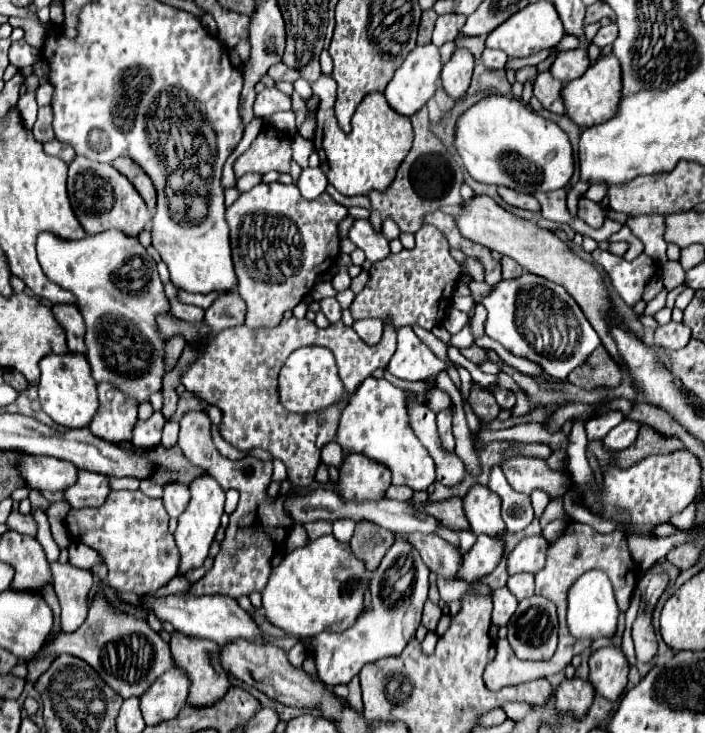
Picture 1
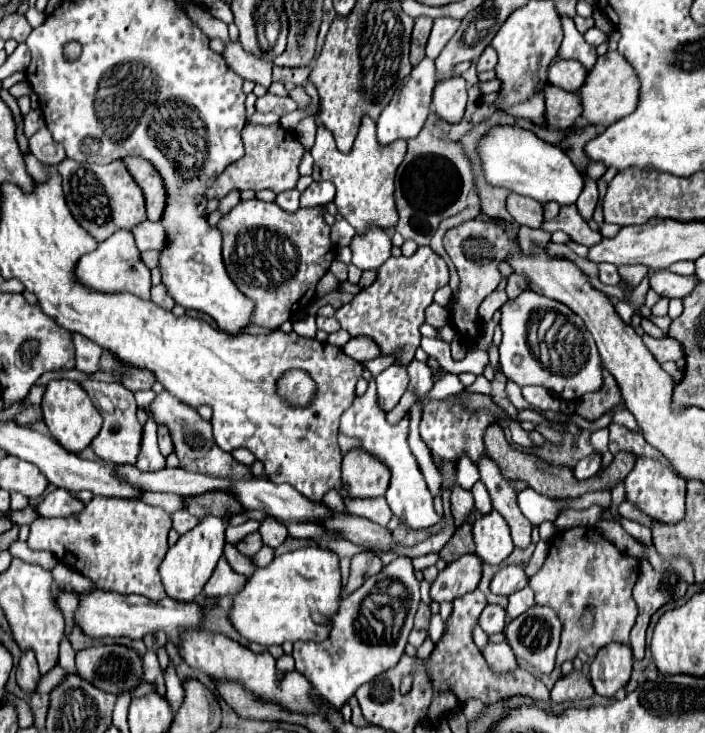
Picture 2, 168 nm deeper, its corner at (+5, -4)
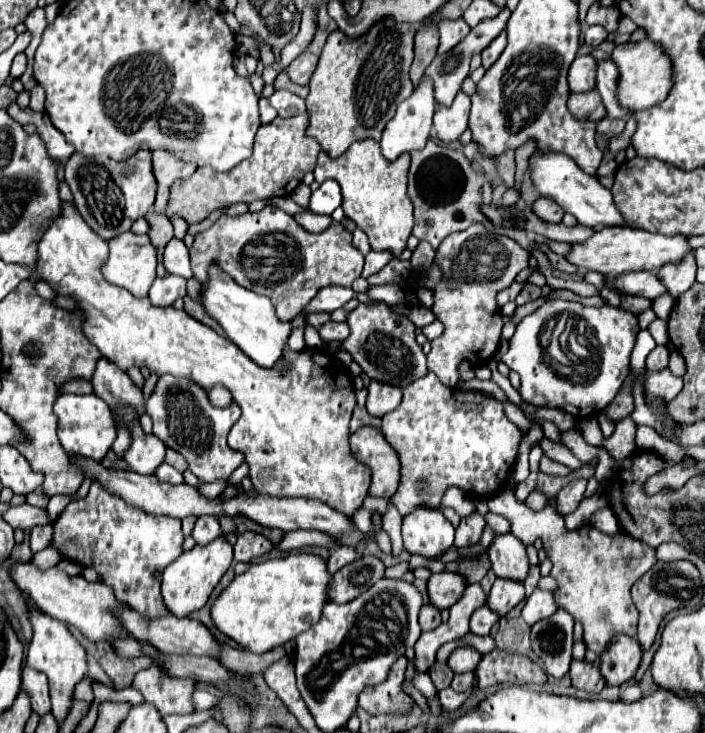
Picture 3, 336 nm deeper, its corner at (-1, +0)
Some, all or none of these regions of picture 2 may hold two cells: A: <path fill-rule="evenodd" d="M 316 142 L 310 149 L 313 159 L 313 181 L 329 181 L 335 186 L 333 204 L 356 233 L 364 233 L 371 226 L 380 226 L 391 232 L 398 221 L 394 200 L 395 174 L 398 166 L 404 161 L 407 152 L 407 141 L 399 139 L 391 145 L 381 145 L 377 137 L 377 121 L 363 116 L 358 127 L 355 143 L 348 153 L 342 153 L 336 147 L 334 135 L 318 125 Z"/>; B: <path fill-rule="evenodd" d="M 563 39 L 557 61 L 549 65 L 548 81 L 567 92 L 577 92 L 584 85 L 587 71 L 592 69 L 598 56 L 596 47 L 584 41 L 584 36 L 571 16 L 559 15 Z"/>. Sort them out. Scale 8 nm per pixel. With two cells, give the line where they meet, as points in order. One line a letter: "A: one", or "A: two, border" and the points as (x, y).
A: one
B: two, border (557, 59), (577, 59), (587, 70)

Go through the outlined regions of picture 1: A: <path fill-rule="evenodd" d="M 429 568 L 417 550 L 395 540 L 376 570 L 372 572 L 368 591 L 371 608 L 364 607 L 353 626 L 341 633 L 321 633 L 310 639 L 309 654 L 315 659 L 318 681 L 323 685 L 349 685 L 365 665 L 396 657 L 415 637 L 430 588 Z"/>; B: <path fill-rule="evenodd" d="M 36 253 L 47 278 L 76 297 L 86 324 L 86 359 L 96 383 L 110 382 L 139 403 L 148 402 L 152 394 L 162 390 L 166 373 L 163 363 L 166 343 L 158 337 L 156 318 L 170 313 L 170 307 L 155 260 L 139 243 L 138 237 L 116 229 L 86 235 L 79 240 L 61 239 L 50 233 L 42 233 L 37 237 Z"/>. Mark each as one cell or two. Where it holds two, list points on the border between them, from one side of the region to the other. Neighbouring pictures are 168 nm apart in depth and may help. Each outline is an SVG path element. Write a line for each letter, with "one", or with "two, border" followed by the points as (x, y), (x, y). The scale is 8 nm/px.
A: one
B: one

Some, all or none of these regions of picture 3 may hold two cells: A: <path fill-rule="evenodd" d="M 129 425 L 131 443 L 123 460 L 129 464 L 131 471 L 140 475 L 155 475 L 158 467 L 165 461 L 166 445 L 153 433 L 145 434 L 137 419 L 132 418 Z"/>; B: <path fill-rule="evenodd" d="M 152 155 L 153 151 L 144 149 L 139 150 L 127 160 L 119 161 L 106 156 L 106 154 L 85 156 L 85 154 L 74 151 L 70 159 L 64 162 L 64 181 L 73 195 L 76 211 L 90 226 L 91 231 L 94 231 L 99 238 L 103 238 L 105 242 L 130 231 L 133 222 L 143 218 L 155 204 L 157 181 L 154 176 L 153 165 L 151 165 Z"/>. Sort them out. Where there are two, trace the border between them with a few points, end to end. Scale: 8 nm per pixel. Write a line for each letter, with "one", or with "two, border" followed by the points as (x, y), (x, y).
A: one
B: one

